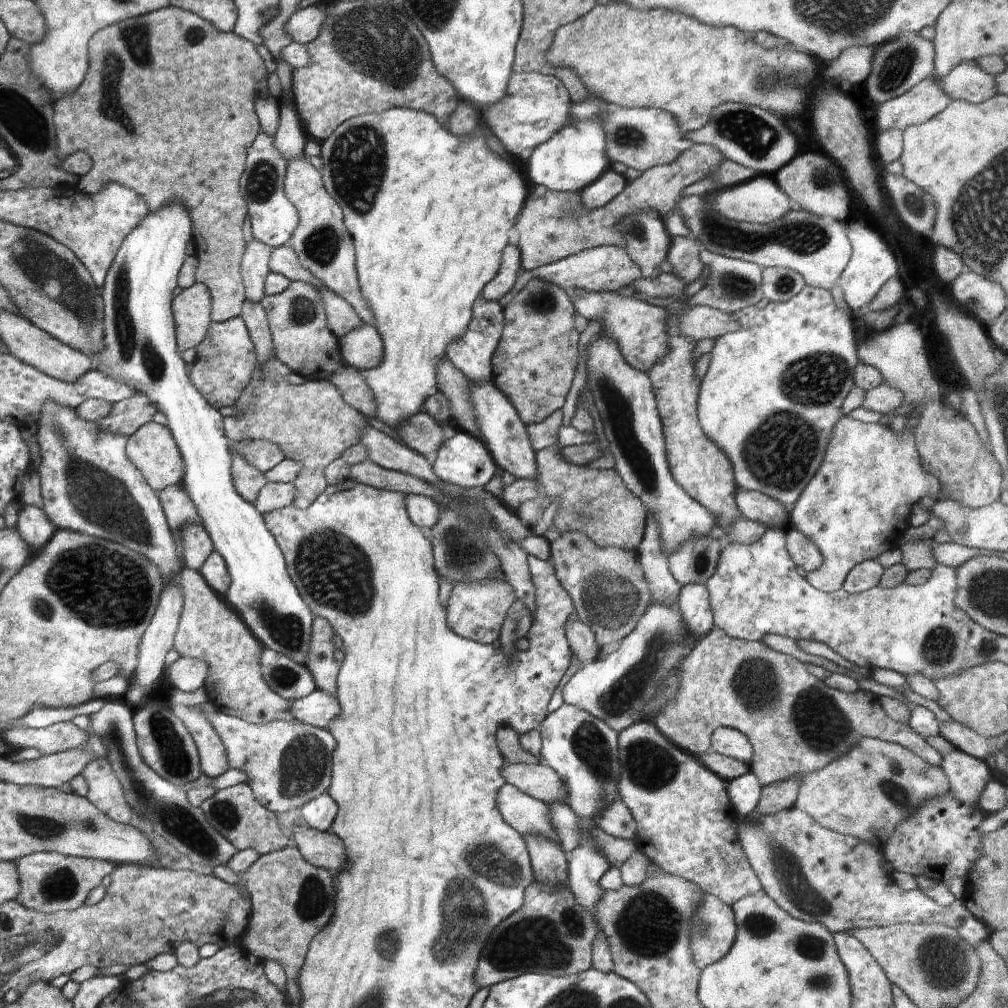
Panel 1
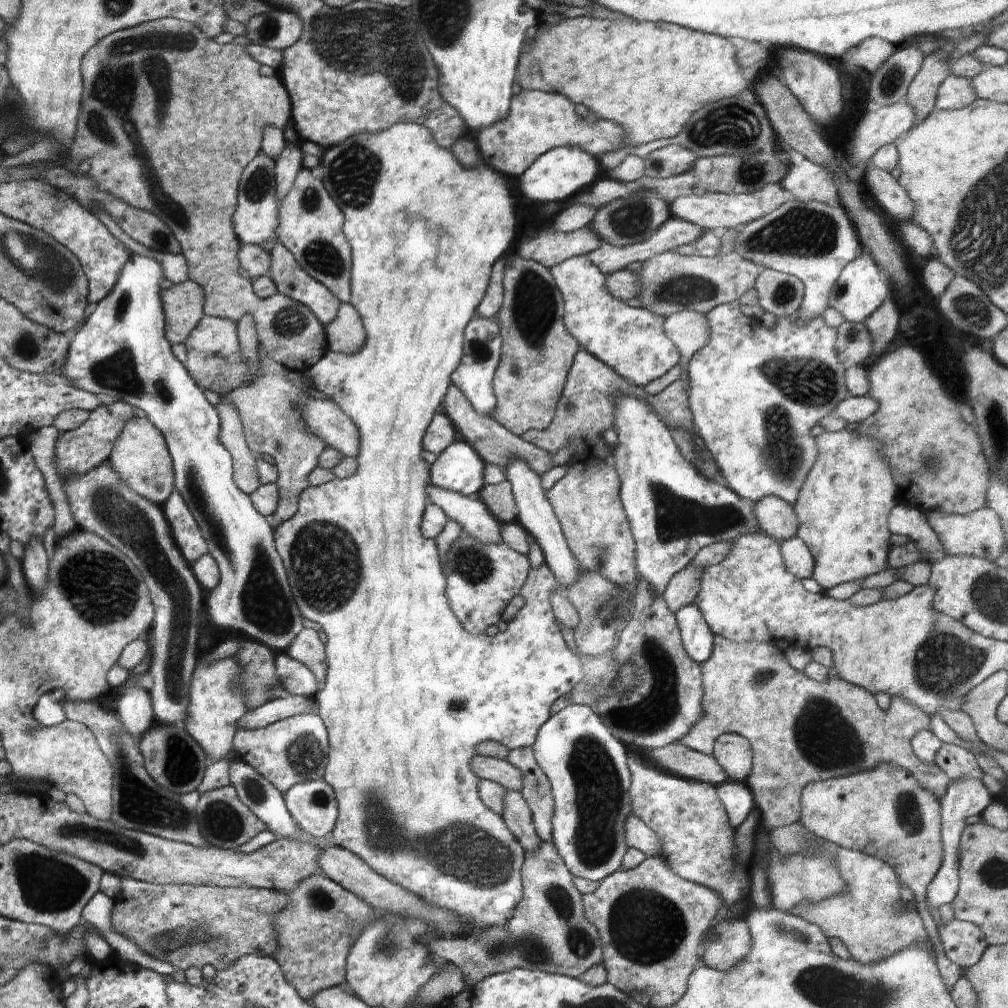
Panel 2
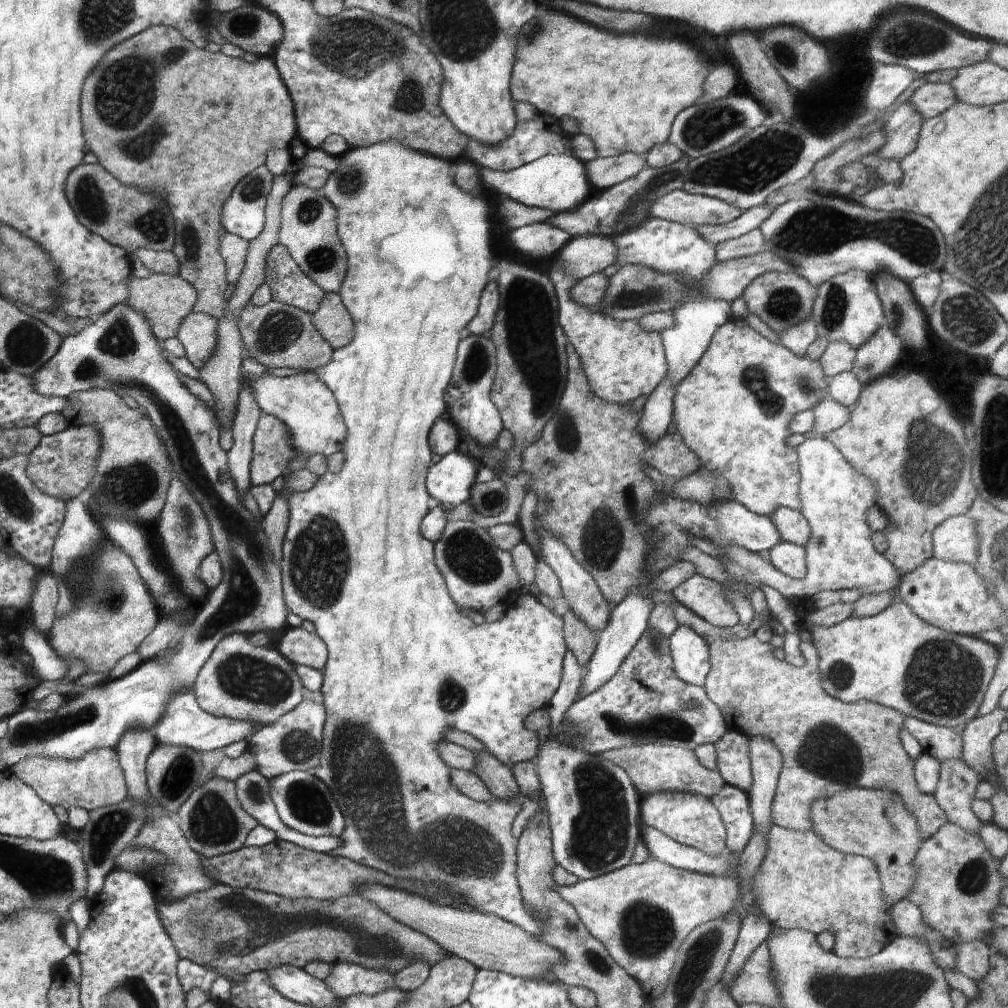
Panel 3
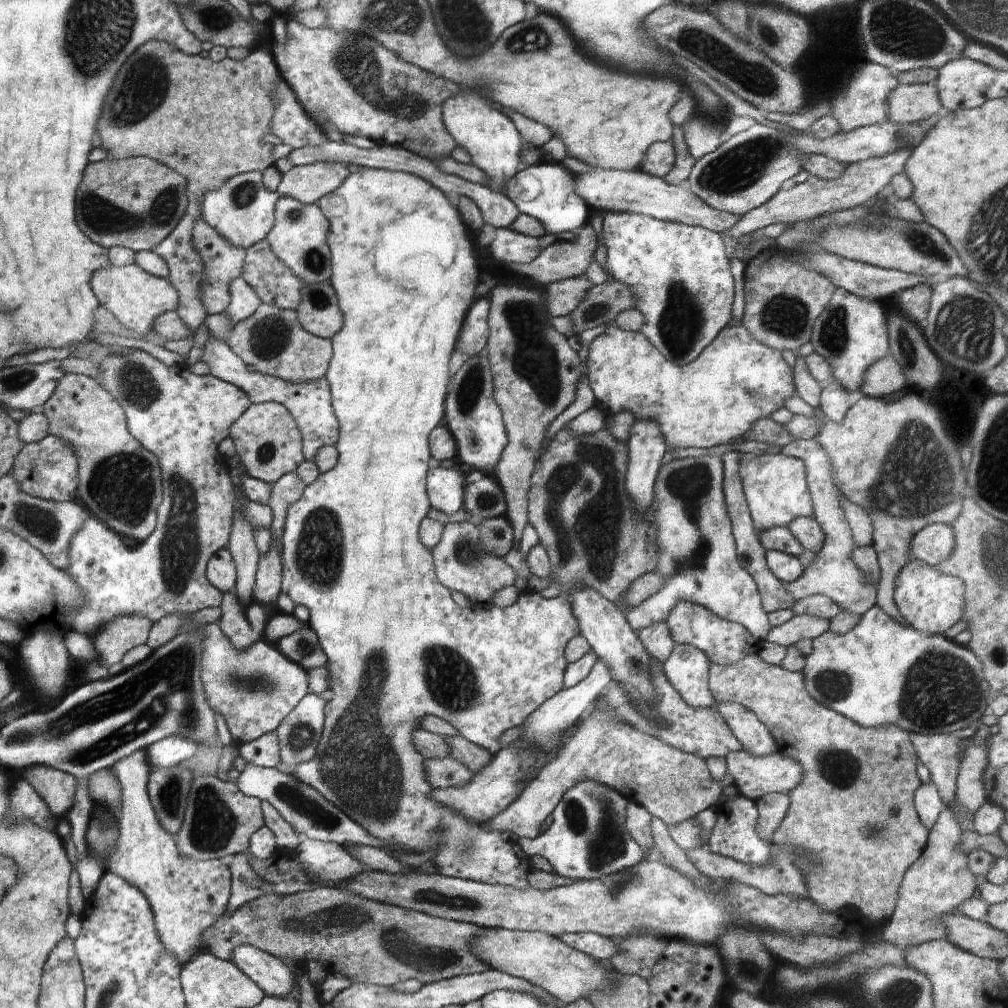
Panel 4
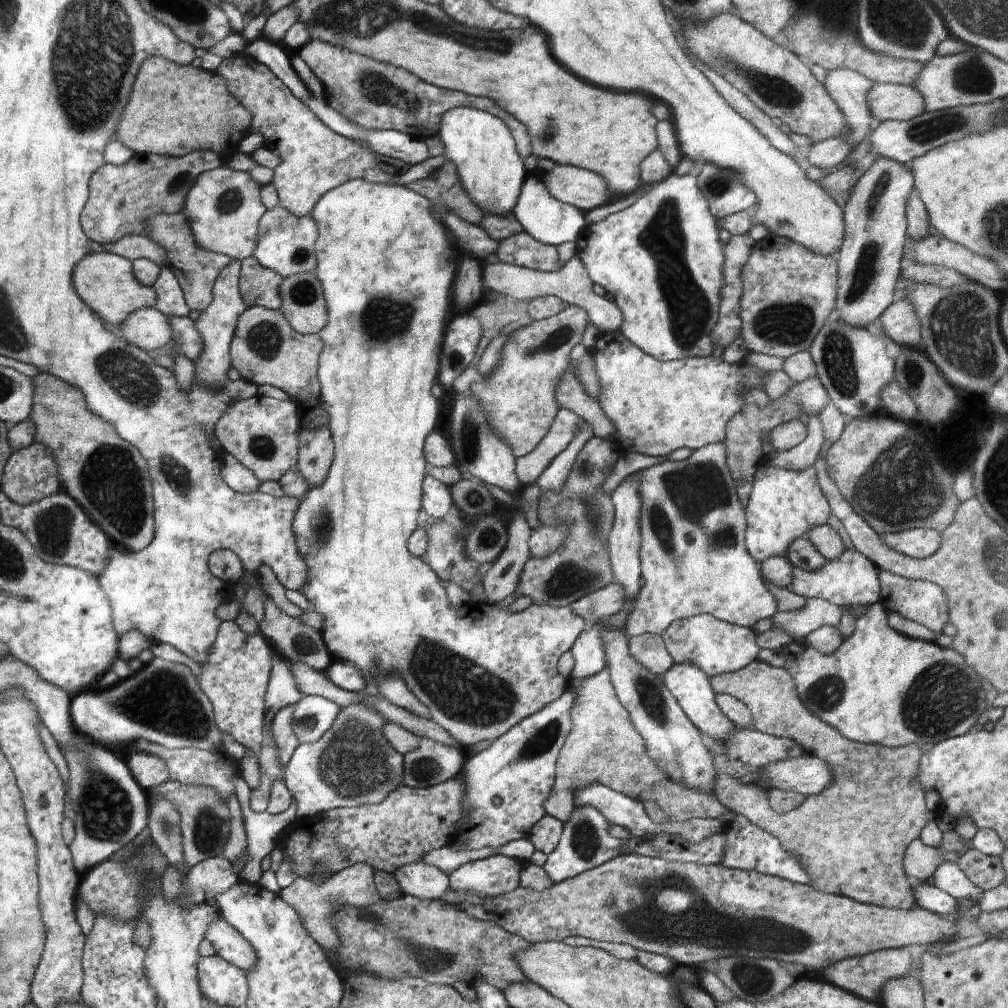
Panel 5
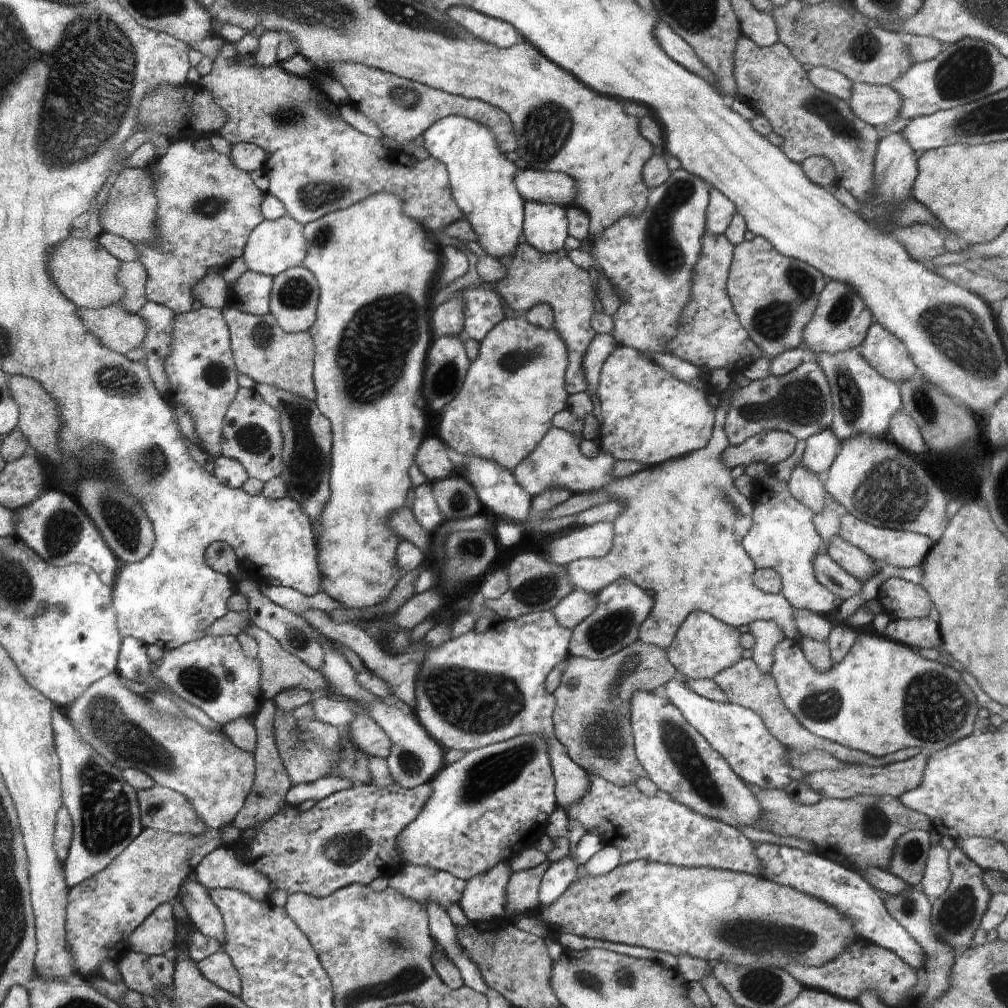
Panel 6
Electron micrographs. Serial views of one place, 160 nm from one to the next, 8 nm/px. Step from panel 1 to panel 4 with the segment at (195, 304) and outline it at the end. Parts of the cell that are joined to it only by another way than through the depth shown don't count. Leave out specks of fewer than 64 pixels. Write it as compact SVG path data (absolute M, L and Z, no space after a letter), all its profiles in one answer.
M136 263L126 267L111 266L94 274L91 281L98 300L115 316L124 332L141 337L153 335L155 321L168 311L179 307L179 294L174 284L166 277L154 276Z

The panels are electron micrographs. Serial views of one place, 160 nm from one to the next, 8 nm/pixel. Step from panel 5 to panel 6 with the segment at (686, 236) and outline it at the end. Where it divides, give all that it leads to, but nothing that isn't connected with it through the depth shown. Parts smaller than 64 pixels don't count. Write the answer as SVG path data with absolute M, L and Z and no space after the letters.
M680 168L672 171L666 182L663 182L660 186L654 187L653 189L649 189L646 206L639 215L623 216L620 220L617 220L614 224L611 224L606 228L605 231L602 231L601 235L598 235L594 242L587 239L582 247L567 252L568 258L570 258L577 267L583 268L588 272L597 271L604 273L604 276L608 278L614 289L617 289L617 294L620 296L619 299L621 303L618 310L611 316L614 321L614 328L612 329L611 335L618 344L638 349L642 353L649 353L650 355L654 355L655 353L668 354L667 345L681 330L683 311L693 300L693 294L691 293L693 290L693 276L697 262L701 259L702 241L703 236L706 234L707 206L709 205L710 190L710 184L705 180L702 180L699 176L688 172L686 169Z

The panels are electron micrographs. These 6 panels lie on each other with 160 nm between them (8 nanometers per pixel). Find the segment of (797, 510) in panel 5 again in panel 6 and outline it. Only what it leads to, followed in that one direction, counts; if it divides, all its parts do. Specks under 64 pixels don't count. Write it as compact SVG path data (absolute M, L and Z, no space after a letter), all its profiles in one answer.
M772 471L752 482L753 519L742 544L756 569L773 568L782 579L781 594L793 609L808 609L825 615L836 612L843 600L819 583L814 576L813 560L821 546L814 526L814 509L796 500L789 484Z

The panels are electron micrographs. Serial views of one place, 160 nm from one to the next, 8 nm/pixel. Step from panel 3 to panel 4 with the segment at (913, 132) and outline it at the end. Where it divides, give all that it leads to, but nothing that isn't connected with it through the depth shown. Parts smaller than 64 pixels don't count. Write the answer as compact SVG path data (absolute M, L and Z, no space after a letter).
M898 149L884 156L851 163L846 166L844 174L836 180L821 179L811 175L804 183L790 187L789 190L779 189L768 202L741 216L741 219L723 234L740 240L742 237L760 232L774 223L794 224L812 221L820 216L830 215L832 212L874 202L883 194L885 188L888 188L892 177L904 170L904 164L910 155L910 149Z

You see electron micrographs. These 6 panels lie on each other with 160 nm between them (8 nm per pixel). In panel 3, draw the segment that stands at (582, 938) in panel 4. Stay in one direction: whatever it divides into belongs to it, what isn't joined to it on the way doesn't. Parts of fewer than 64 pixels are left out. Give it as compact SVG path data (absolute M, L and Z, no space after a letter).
M398 139L382 141L367 147L349 148L340 154L338 159L338 167L329 174L322 193L338 212L337 233L345 248L348 262L348 270L338 294L354 321L355 337L345 347L334 349L331 359L324 366L319 366L310 372L315 372L337 400L348 428L342 450L346 454L346 460L338 474L327 470L310 490L289 495L290 516L280 560L287 608L299 615L302 620L310 620L315 626L315 632L327 646L327 661L322 670L324 680L321 686L323 705L327 714L323 747L318 766L310 772L331 790L333 799L345 818L344 830L338 837L344 843L340 843L329 854L346 857L356 864L373 868L396 879L437 885L442 891L459 897L466 907L499 916L530 935L539 935L543 933L543 921L527 911L516 876L518 839L512 834L511 828L521 809L523 801L521 793L519 792L519 796L509 807L498 799L488 802L471 799L453 786L449 773L451 767L441 757L439 745L442 741L446 741L447 731L453 729L471 734L480 740L486 750L505 765L513 766L516 763L535 760L539 741L542 741L549 731L531 731L524 726L524 719L534 709L547 708L552 695L560 686L564 654L567 651L563 635L563 618L542 605L535 597L520 594L514 604L506 605L506 612L499 621L494 623L485 621L477 625L462 613L452 600L444 577L437 569L433 543L420 534L422 519L430 510L428 508L430 495L425 482L428 469L432 465L433 452L428 448L428 432L432 424L444 414L448 405L444 404L444 390L450 384L453 375L452 368L456 360L456 346L460 342L460 332L476 316L478 298L495 270L490 250L490 224L486 222L488 200L480 192L473 195L455 184L454 162L411 149Z

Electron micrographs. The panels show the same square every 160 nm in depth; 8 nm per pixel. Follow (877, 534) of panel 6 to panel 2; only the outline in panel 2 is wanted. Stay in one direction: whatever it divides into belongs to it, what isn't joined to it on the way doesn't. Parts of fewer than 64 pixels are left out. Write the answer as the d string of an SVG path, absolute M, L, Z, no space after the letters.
M988 506L965 515L930 511L927 521L939 536L947 555L977 556L994 562L1006 550L1007 534L1002 521L998 513Z

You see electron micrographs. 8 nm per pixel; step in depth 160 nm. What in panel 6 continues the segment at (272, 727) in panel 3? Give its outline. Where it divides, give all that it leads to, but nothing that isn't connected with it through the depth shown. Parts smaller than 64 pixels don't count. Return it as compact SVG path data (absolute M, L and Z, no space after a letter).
M324 695L314 696L310 704L316 720L340 731L346 729L356 717L347 703Z

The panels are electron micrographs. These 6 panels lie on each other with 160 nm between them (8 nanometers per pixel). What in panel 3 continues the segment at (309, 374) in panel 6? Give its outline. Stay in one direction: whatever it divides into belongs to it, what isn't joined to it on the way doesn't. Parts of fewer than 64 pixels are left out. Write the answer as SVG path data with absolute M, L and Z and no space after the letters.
M272 300L260 306L248 302L237 320L246 355L254 357L256 362L268 369L286 367L310 372L324 366L331 359L334 349L322 338L311 316L309 312L282 301Z

